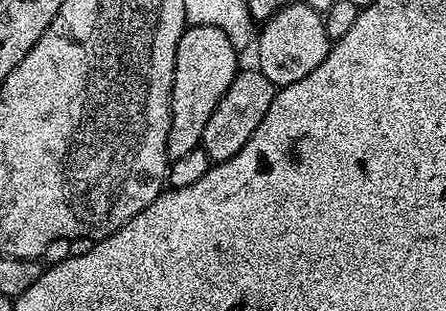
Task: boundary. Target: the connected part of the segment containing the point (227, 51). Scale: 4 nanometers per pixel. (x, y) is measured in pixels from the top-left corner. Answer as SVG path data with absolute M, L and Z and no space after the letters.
M188 25L184 30L177 44L177 60L173 72L168 159L185 156L185 152L200 149L205 124L209 124L213 108L217 108L221 96L225 96L229 84L233 84L235 75L241 69L239 58L240 55L233 48L233 44L229 44L229 36L225 36L221 28Z

